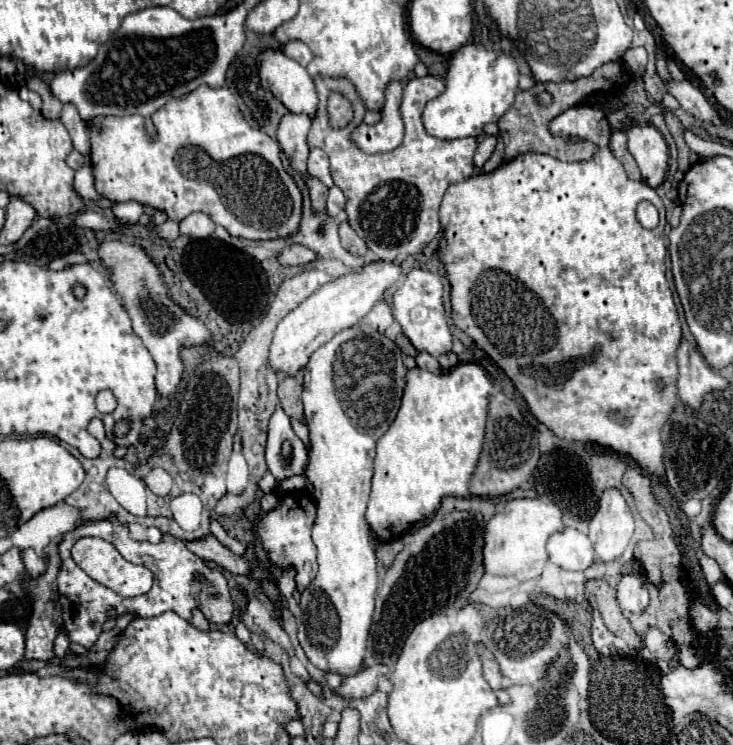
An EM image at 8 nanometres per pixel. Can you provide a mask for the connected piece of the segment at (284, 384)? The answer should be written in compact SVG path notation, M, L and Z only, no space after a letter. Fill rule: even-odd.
M286 376L280 378L278 384L278 396L282 402L282 410L302 424L306 424L304 410L302 410L302 378L300 376Z

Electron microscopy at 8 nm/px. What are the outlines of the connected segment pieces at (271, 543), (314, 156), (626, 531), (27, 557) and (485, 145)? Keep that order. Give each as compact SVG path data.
M292 492L280 500L280 506L276 510L268 512L256 524L256 534L262 540L264 548L270 552L270 558L274 560L274 564L278 564L280 568L286 568L286 566L296 568L296 572L298 572L296 582L298 582L300 592L312 582L312 578L316 576L316 570L318 570L316 546L310 538L310 530L312 530L314 520L316 520L316 506L314 506L314 500L310 498L310 494Z
M312 148L312 150L310 150L310 158L308 158L308 174L316 176L316 178L318 178L320 182L324 182L328 188L334 186L328 156L326 156L320 148Z
M606 488L600 496L600 506L598 506L598 512L594 514L594 518L590 520L590 540L594 542L594 548L596 548L596 556L602 560L602 562L612 562L616 560L618 556L622 556L622 552L626 550L630 538L634 534L634 516L632 516L632 510L624 498L624 494L618 490L618 488Z
M32 548L24 550L24 552L22 552L22 558L24 558L24 566L26 566L30 578L40 578L40 576L44 574L46 562L44 562Z
M486 136L486 138L478 144L478 150L476 150L476 154L474 154L474 164L476 164L478 168L482 168L482 166L488 162L488 158L492 156L494 148L496 148L496 136Z

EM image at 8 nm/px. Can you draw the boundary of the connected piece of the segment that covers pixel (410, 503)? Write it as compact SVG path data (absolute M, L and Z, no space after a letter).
M466 362L458 364L450 372L432 374L422 368L410 368L406 372L406 386L402 396L402 406L386 430L386 434L376 444L374 458L374 476L372 476L372 492L368 500L366 520L380 542L390 542L400 538L408 526L430 518L446 496L468 496L470 478L476 470L484 434L488 420L488 404L490 404L492 382L482 366Z

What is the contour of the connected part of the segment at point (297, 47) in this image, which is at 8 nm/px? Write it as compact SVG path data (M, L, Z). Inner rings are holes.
M290 40L290 42L286 42L282 50L284 50L284 54L288 54L292 60L300 62L302 66L308 66L308 64L312 62L312 58L314 58L312 50L310 50L304 42L300 42L300 40Z

